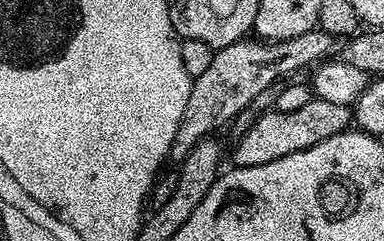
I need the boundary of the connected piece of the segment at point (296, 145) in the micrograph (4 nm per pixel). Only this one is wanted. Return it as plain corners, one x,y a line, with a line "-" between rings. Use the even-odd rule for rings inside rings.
320,99
312,100
305,101
298,109
289,109
286,113
270,111
260,114
256,118
258,121
238,139
237,146
233,149
232,164
237,167
259,167
259,163
275,163
275,159
283,159
283,155
301,153
315,143
350,128
350,106

